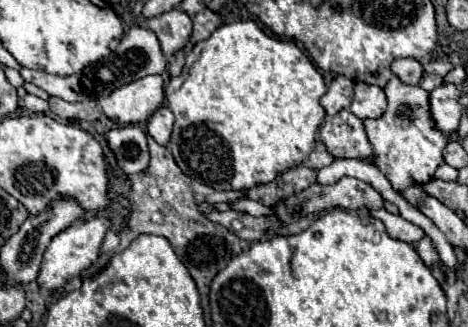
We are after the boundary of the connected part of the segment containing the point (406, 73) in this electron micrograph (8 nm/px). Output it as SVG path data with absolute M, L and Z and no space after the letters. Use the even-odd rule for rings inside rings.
M394 59L390 63L390 71L408 85L418 85L422 79L422 63L416 59Z

